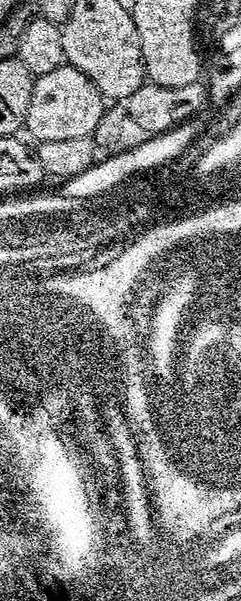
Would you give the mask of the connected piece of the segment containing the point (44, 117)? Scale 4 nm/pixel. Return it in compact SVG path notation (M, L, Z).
M66 63L35 78L23 128L28 131L27 136L36 143L50 139L91 137L94 127L98 127L98 119L102 119L105 108L106 98L98 91L94 82L82 75L82 71Z

